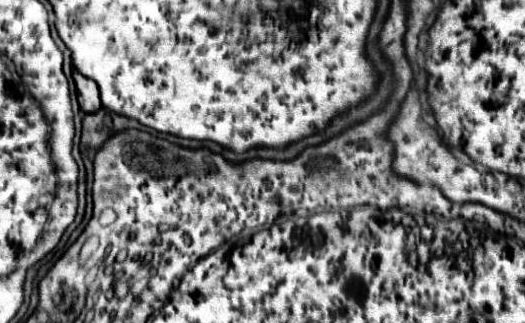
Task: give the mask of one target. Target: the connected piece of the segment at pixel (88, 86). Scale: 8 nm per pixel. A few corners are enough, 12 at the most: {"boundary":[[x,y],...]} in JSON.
{"boundary":[[73,70],[77,100],[85,114],[99,110],[97,84]]}

